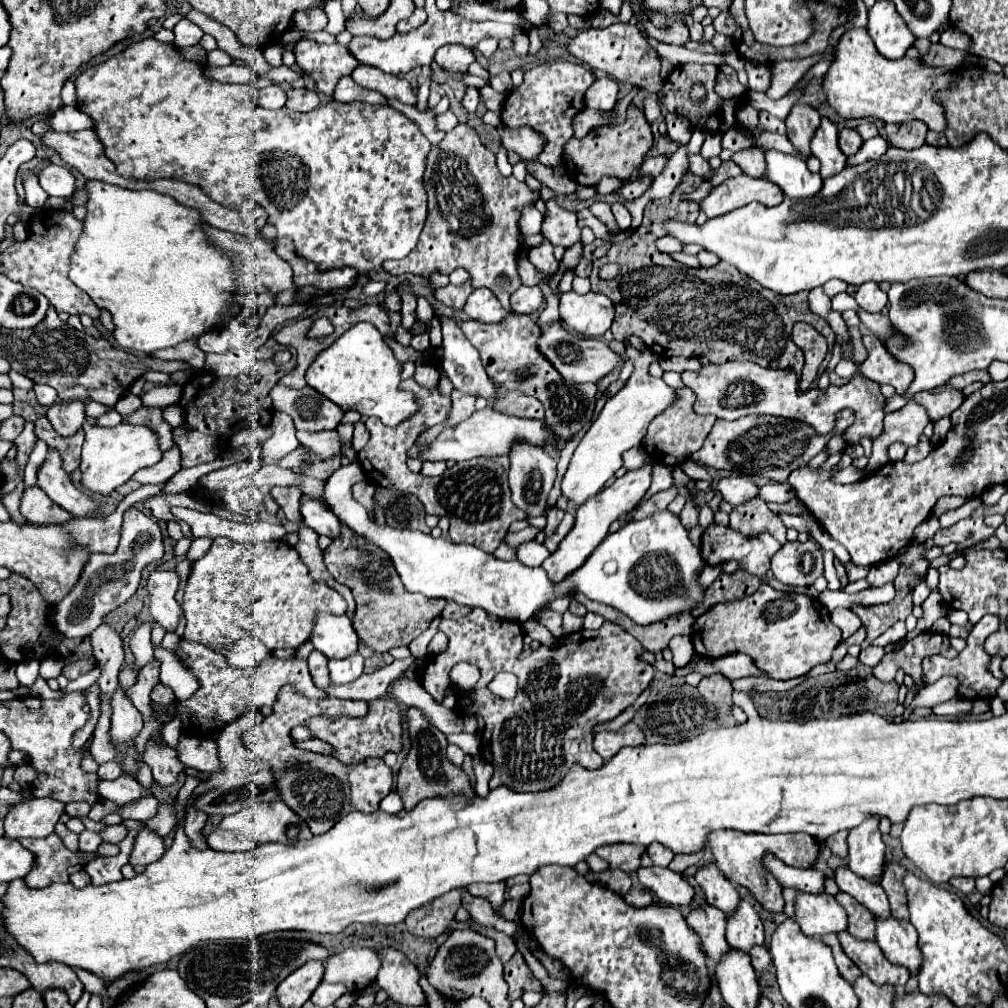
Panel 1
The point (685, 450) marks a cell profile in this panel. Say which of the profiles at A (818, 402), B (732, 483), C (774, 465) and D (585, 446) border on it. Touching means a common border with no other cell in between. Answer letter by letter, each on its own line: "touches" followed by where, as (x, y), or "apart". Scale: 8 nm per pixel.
A: touches (694, 404)
B: apart
C: touches (705, 438)
D: touches (666, 409)

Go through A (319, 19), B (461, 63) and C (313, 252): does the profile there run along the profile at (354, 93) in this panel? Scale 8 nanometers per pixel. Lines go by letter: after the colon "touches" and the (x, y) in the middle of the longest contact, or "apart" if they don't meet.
A: apart
B: apart
C: touches (358, 100)

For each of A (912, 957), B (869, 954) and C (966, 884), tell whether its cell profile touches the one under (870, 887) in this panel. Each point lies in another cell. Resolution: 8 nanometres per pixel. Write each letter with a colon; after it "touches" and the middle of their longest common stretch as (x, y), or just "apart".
A: touches (881, 916)
B: apart
C: apart

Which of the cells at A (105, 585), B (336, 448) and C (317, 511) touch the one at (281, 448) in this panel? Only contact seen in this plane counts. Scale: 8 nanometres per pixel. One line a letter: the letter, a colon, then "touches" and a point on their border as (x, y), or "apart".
A: apart
B: touches (297, 438)
C: apart

